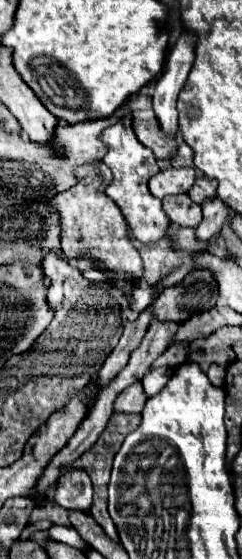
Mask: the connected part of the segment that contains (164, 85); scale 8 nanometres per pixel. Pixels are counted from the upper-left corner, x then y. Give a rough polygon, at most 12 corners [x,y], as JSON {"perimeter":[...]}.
{"perimeter":[[183,33],[155,85],[153,111],[163,135],[179,129],[175,105],[193,59],[195,37]]}

